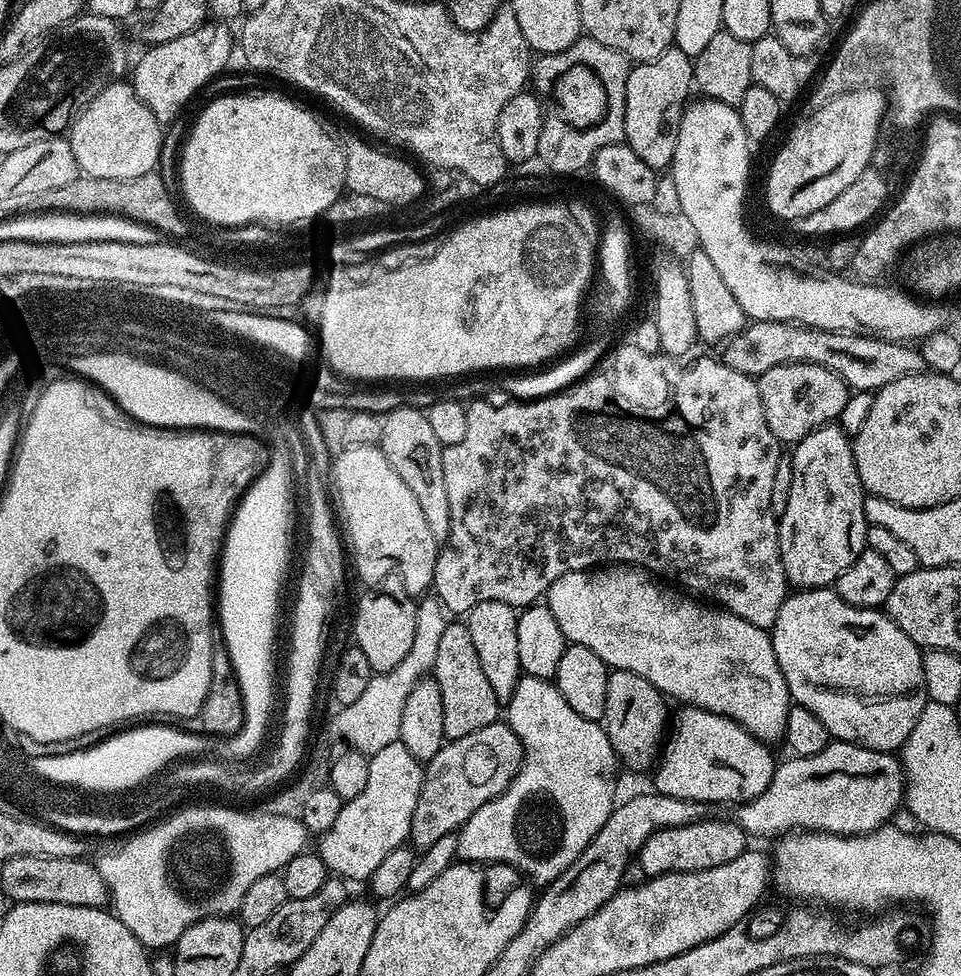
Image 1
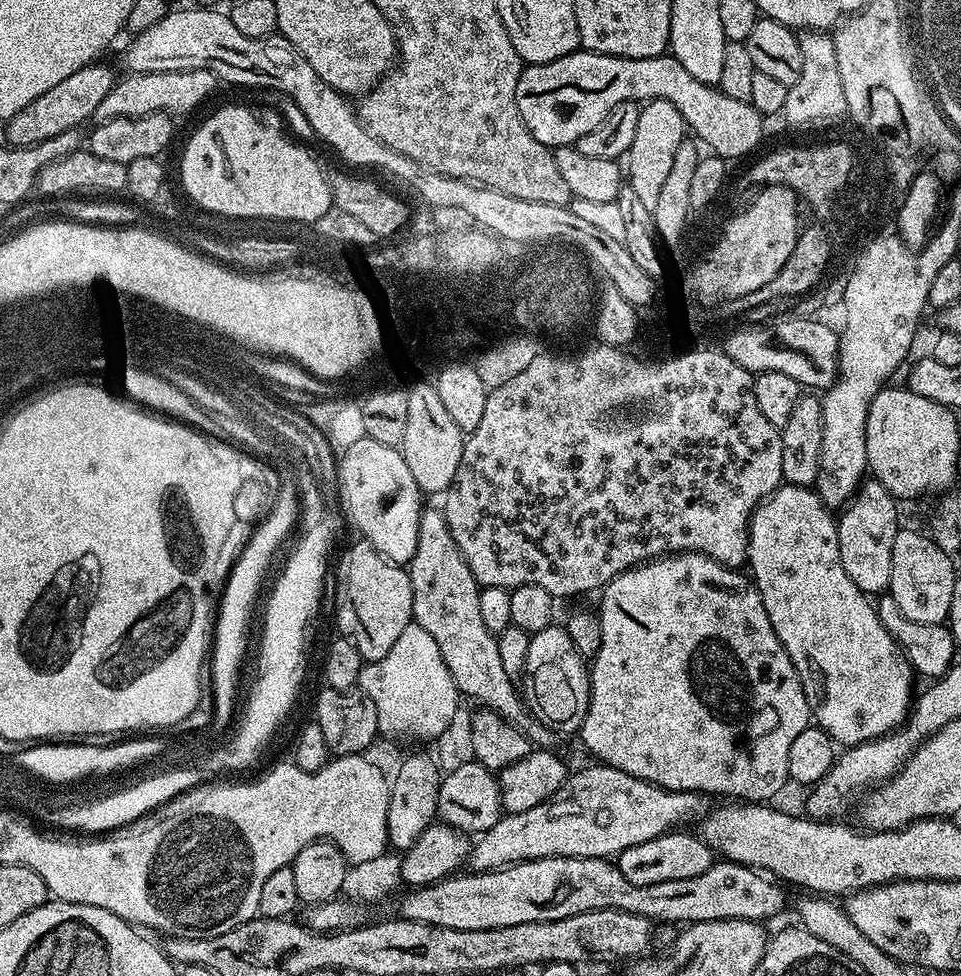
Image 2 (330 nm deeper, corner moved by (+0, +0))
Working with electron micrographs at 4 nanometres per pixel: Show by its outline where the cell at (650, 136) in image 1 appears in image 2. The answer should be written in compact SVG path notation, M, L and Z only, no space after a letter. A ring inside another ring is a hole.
M649 100L641 107L634 143L626 157L626 184L648 208L658 203L662 185L674 163L674 154L678 154L678 146L682 146L685 139L686 125L682 114L678 114L678 106L670 106L665 100Z

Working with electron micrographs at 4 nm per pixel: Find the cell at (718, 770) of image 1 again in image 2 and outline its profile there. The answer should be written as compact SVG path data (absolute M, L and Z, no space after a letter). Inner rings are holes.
M701 552L665 554L635 568L627 568L605 584L600 596L598 617L601 624L602 642L595 657L590 660L590 702L588 713L578 733L578 739L593 752L601 764L622 770L634 778L642 778L657 784L668 792L703 792L713 797L735 798L740 802L768 802L789 783L786 758L790 745L802 730L810 726L810 713L802 682L790 662L790 654L774 634L766 606L762 606L760 591L743 571L727 568L724 564L703 556Z

